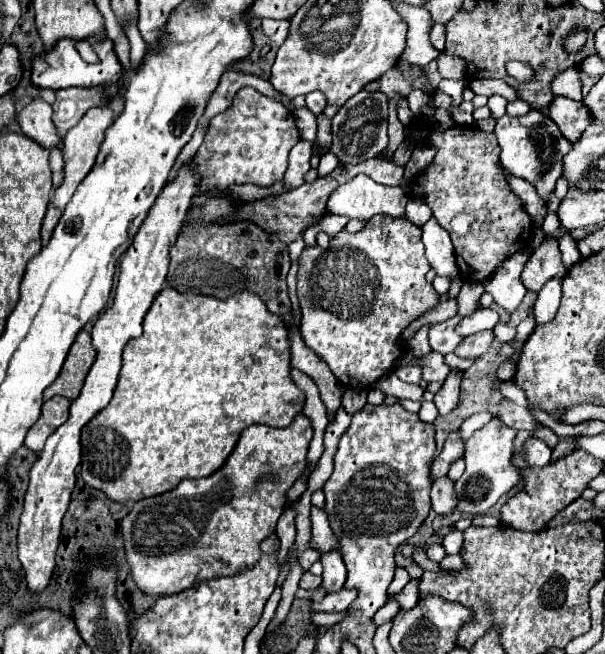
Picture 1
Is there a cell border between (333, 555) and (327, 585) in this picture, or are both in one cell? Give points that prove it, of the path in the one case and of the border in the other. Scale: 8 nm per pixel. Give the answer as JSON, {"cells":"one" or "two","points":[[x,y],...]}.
{"cells":"one","points":[[328,569]]}

